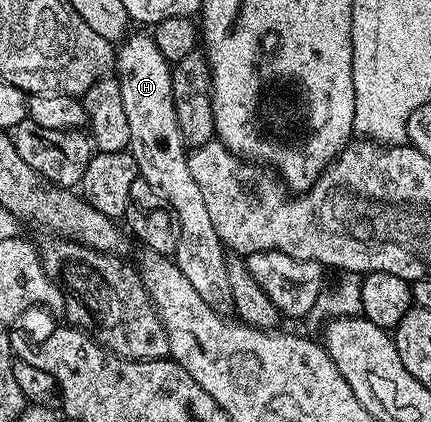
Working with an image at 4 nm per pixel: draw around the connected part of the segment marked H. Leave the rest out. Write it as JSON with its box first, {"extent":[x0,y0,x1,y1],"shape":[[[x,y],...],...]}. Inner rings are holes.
{"extent":[115,34,235,318],"shape":[[[145,34],[134,41],[126,40],[116,50],[115,73],[121,82],[123,107],[127,110],[127,123],[131,126],[128,152],[137,163],[138,174],[151,183],[163,199],[167,199],[179,219],[179,247],[175,254],[179,271],[187,275],[191,287],[195,287],[195,292],[207,307],[211,307],[211,311],[223,318],[232,318],[235,298],[231,295],[231,282],[227,275],[227,250],[211,223],[207,203],[203,203],[203,195],[191,176],[189,153],[179,131],[179,121],[175,119],[171,62],[159,47],[155,47],[152,36]]]}

